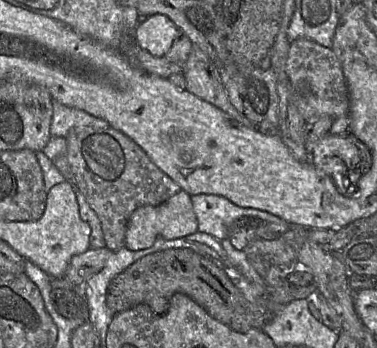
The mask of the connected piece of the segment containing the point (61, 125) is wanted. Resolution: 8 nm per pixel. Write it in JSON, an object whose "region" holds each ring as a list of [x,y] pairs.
{"region":[[[53,101],[53,115],[50,126],[51,137],[65,138],[75,128],[109,128],[109,123],[79,109]]]}

